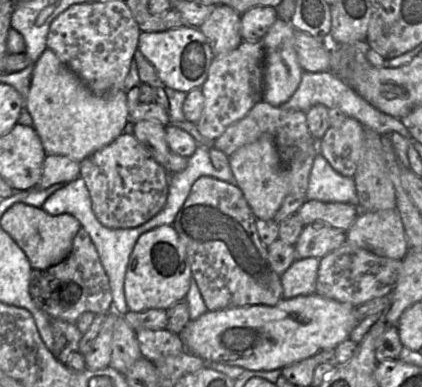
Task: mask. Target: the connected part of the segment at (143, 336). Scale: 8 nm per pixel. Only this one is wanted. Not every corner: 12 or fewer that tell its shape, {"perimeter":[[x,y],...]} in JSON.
{"perimeter":[[137,331],[142,357],[152,363],[184,351],[179,334]]}

